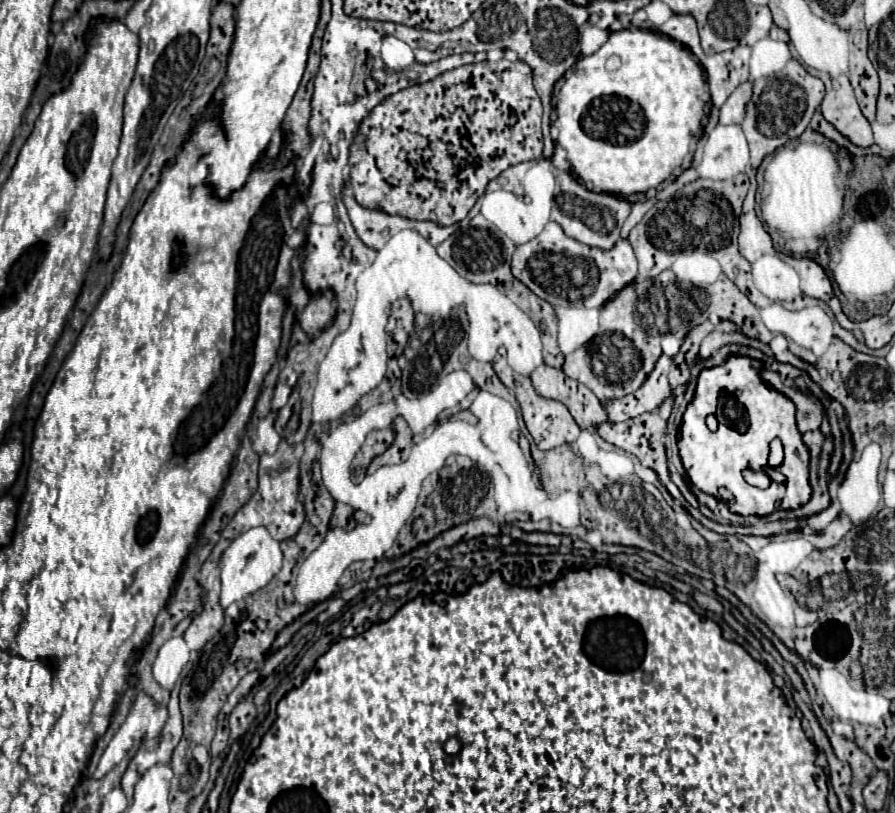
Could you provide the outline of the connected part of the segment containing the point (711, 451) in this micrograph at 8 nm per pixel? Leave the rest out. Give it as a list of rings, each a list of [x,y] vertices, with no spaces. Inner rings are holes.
[[[729,354],[721,366],[703,368],[697,376],[695,396],[689,402],[679,436],[679,454],[693,486],[701,492],[721,498],[735,514],[767,516],[779,508],[797,508],[803,504],[801,492],[795,486],[809,486],[809,450],[805,448],[795,424],[795,404],[771,384],[761,380],[763,362]],[[715,414],[719,426],[711,432],[705,416]],[[779,438],[783,442],[785,458],[779,466],[785,482],[771,482],[767,490],[749,486],[741,470],[761,470],[767,464],[769,442]]]

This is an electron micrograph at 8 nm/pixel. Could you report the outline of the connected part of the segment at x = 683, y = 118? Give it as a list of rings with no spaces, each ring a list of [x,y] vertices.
[[[627,28],[611,32],[609,40],[595,54],[583,56],[577,68],[567,72],[559,84],[555,106],[557,144],[567,152],[567,160],[583,184],[593,192],[627,196],[657,188],[681,168],[683,158],[689,154],[691,138],[705,116],[705,94],[703,68],[683,44],[651,30]]]

